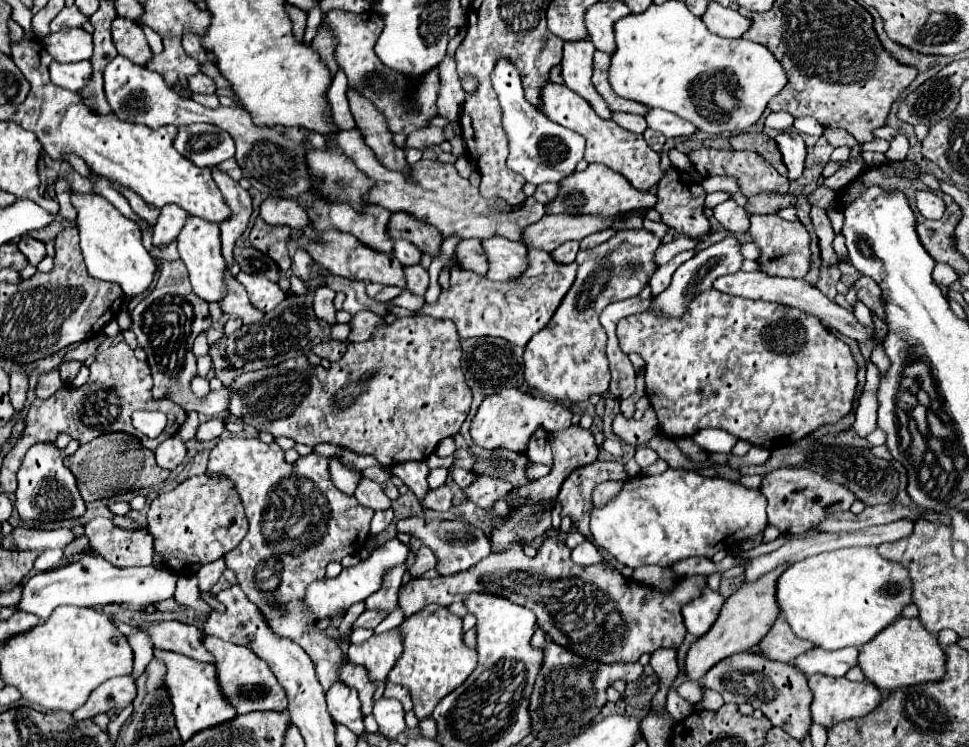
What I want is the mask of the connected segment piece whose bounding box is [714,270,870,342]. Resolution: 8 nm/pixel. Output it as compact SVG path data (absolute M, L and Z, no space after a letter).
M734 272L728 276L722 276L714 282L714 288L726 294L734 294L734 296L744 296L744 298L752 298L752 300L766 300L766 302L776 302L776 304L784 304L784 306L792 306L798 308L806 314L812 314L824 322L828 322L832 328L840 330L842 334L854 338L856 342L866 342L870 338L868 330L864 330L852 312L840 308L838 304L834 304L832 300L828 300L816 286L808 284L806 280L798 280L798 278L778 278L778 276L768 276L764 272Z

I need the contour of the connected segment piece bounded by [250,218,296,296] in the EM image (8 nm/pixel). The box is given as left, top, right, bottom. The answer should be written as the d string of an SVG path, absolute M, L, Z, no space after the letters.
M256 220L256 224L252 226L252 230L250 230L250 244L254 246L254 248L258 248L260 252L264 252L264 254L268 254L272 260L276 260L276 264L280 266L280 270L282 270L282 278L280 278L280 282L278 282L278 286L282 288L282 290L287 295L294 295L290 291L290 281L286 276L284 276L284 272L290 268L290 264L292 264L292 260L290 260L290 256L288 256L288 250L286 250L286 240L290 238L290 228L286 228L286 226L270 226L270 224L266 224L264 220Z

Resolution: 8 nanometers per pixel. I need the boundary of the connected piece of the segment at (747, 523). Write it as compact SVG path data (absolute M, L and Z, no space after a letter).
M668 468L666 472L662 474L656 474L656 476L636 476L636 478L630 478L624 482L624 488L622 492L612 498L604 508L594 508L592 510L592 516L590 516L590 532L596 540L596 544L604 550L608 550L608 554L620 562L622 566L632 566L632 568L640 568L644 564L656 564L656 566L662 566L662 568L668 568L672 566L674 562L678 560L684 560L684 558L690 558L690 556L706 556L706 558L712 558L712 554L718 550L718 548L726 548L726 546L732 546L744 538L752 538L756 536L762 528L766 526L766 496L762 496L762 490L760 488L746 488L742 486L740 482L732 482L732 480L726 480L726 478L720 478L720 476L702 476L698 472L688 472L688 470L672 470Z

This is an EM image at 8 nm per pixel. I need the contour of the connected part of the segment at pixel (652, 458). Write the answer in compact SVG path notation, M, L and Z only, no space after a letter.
M638 448L634 458L636 458L638 466L644 470L644 468L648 468L650 464L654 464L658 460L658 454L654 450L650 450L650 448Z

